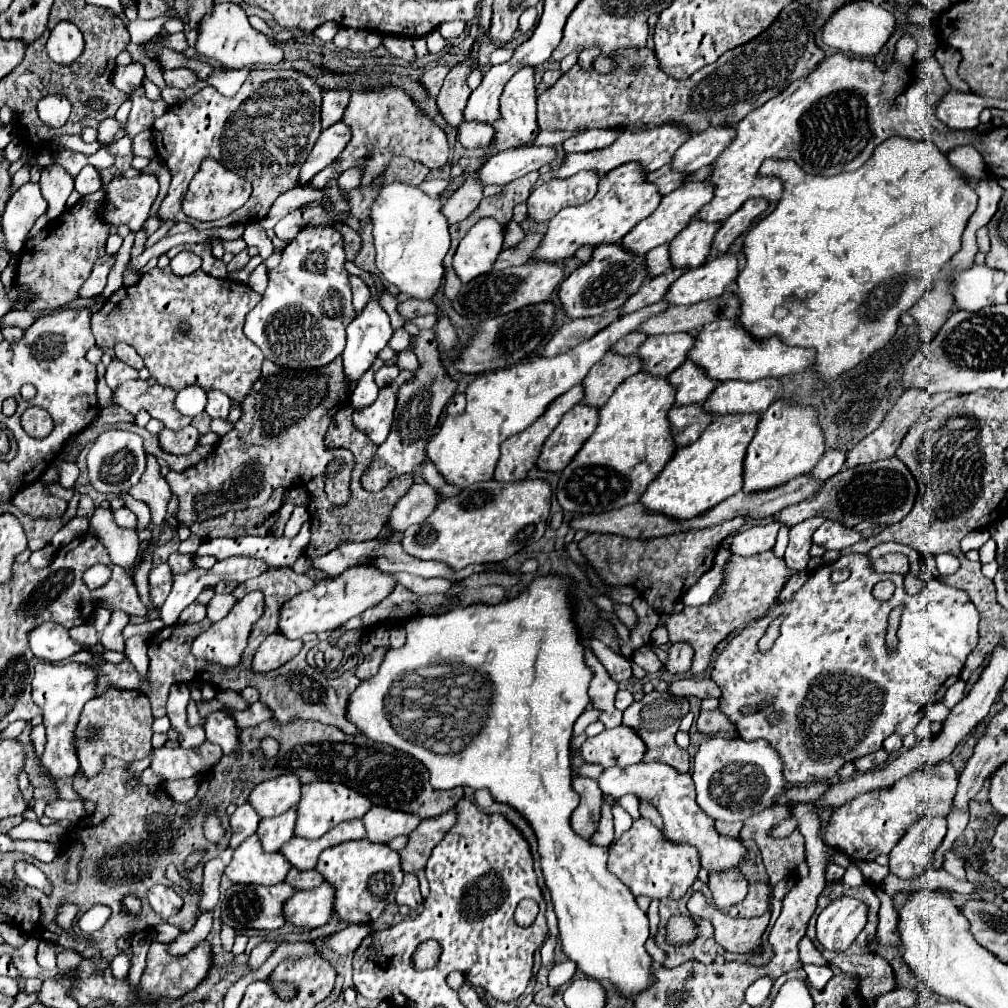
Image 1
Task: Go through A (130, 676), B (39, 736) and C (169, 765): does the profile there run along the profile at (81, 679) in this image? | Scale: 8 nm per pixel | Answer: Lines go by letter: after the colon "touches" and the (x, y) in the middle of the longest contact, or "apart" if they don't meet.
A: touches (97, 676)
B: touches (46, 740)
C: apart

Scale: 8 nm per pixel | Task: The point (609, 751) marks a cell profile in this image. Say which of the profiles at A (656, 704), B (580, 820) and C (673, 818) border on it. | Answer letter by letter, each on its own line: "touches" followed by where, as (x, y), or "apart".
A: touches (639, 736)
B: touches (583, 757)
C: touches (623, 766)

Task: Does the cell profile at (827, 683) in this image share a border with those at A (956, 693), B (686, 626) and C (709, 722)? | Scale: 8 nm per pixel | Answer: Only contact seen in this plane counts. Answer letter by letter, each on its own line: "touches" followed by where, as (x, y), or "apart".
A: touches (950, 686)
B: touches (755, 621)
C: touches (730, 720)

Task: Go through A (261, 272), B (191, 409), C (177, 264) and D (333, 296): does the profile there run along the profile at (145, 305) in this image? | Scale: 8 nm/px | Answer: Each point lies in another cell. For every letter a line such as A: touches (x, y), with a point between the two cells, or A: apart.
A: touches (253, 289)
B: touches (193, 384)
C: touches (182, 276)
D: touches (245, 333)

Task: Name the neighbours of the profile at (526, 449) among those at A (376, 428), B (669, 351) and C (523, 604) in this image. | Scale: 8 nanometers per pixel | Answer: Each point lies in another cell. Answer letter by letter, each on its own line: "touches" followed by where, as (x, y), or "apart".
A: apart
B: apart
C: apart

